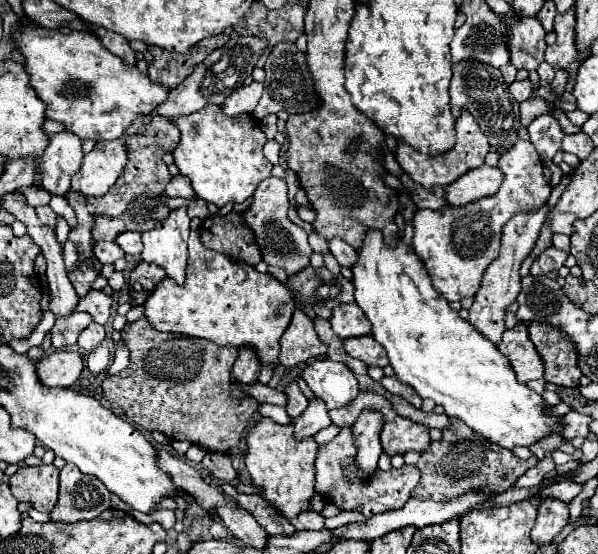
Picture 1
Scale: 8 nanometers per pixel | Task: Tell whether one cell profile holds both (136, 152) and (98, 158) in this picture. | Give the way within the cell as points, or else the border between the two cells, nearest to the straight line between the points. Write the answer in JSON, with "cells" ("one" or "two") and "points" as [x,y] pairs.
{"cells":"two","points":[[85,199],[102,197],[117,182],[127,164],[126,142],[128,136],[141,132],[142,128],[151,122],[152,116]]}

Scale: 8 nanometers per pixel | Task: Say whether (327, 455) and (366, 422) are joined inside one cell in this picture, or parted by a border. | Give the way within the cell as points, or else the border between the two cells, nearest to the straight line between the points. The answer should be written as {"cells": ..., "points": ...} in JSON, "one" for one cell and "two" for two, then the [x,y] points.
{"cells":"two","points":[[352,427],[354,444],[358,449],[357,456],[354,458],[354,466],[358,468],[359,473],[364,475],[378,469]]}

